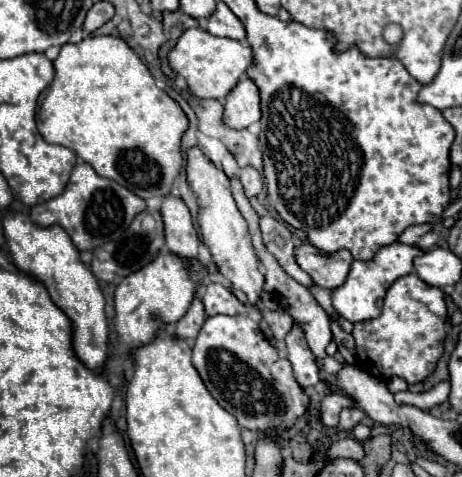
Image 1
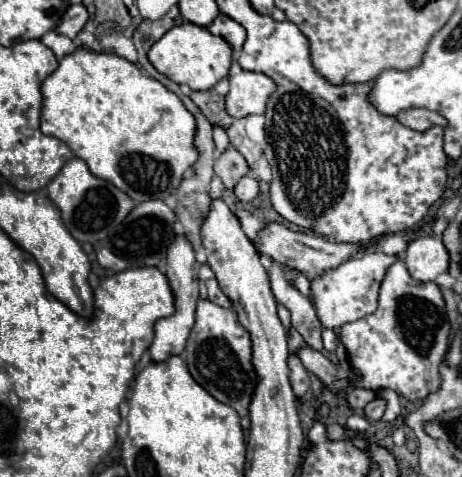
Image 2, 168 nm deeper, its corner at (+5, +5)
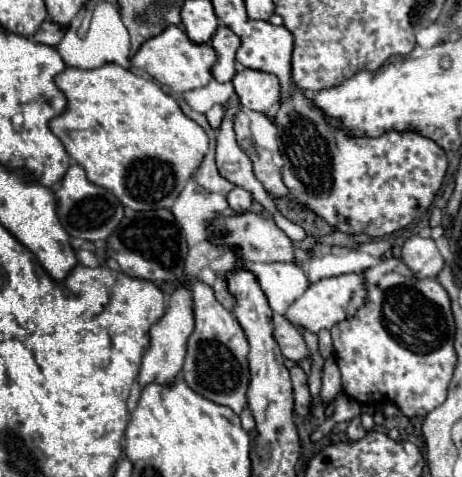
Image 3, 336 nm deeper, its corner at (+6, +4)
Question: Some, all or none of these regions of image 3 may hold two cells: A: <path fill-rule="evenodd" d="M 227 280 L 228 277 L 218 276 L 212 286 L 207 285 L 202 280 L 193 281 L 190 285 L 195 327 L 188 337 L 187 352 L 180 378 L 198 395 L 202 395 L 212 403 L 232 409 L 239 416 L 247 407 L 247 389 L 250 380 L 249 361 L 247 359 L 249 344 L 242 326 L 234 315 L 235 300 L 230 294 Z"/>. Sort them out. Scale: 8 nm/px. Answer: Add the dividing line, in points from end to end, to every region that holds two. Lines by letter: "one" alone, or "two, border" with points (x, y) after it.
A: two, border (212, 286), (214, 296), (226, 308), (232, 311)

